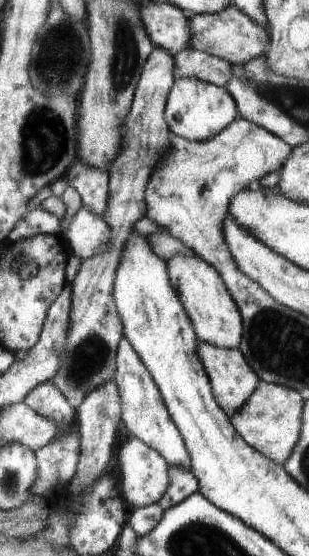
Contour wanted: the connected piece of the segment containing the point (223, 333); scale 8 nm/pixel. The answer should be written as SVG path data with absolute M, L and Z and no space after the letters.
M185 252L168 259L166 268L171 287L178 293L198 339L220 348L238 348L243 320L217 271L196 254Z

